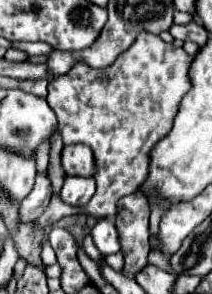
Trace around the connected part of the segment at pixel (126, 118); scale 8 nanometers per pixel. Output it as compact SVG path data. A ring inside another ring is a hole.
M141 32L129 50L121 52L117 60L103 70L93 70L77 64L69 74L49 82L49 106L59 120L59 134L63 144L87 144L95 156L95 196L83 208L73 208L53 194L49 208L37 220L41 232L53 226L63 216L77 212L93 216L115 216L117 202L133 194L147 180L149 152L173 128L181 98L189 92L189 64L191 56L183 48L163 42L157 34Z

